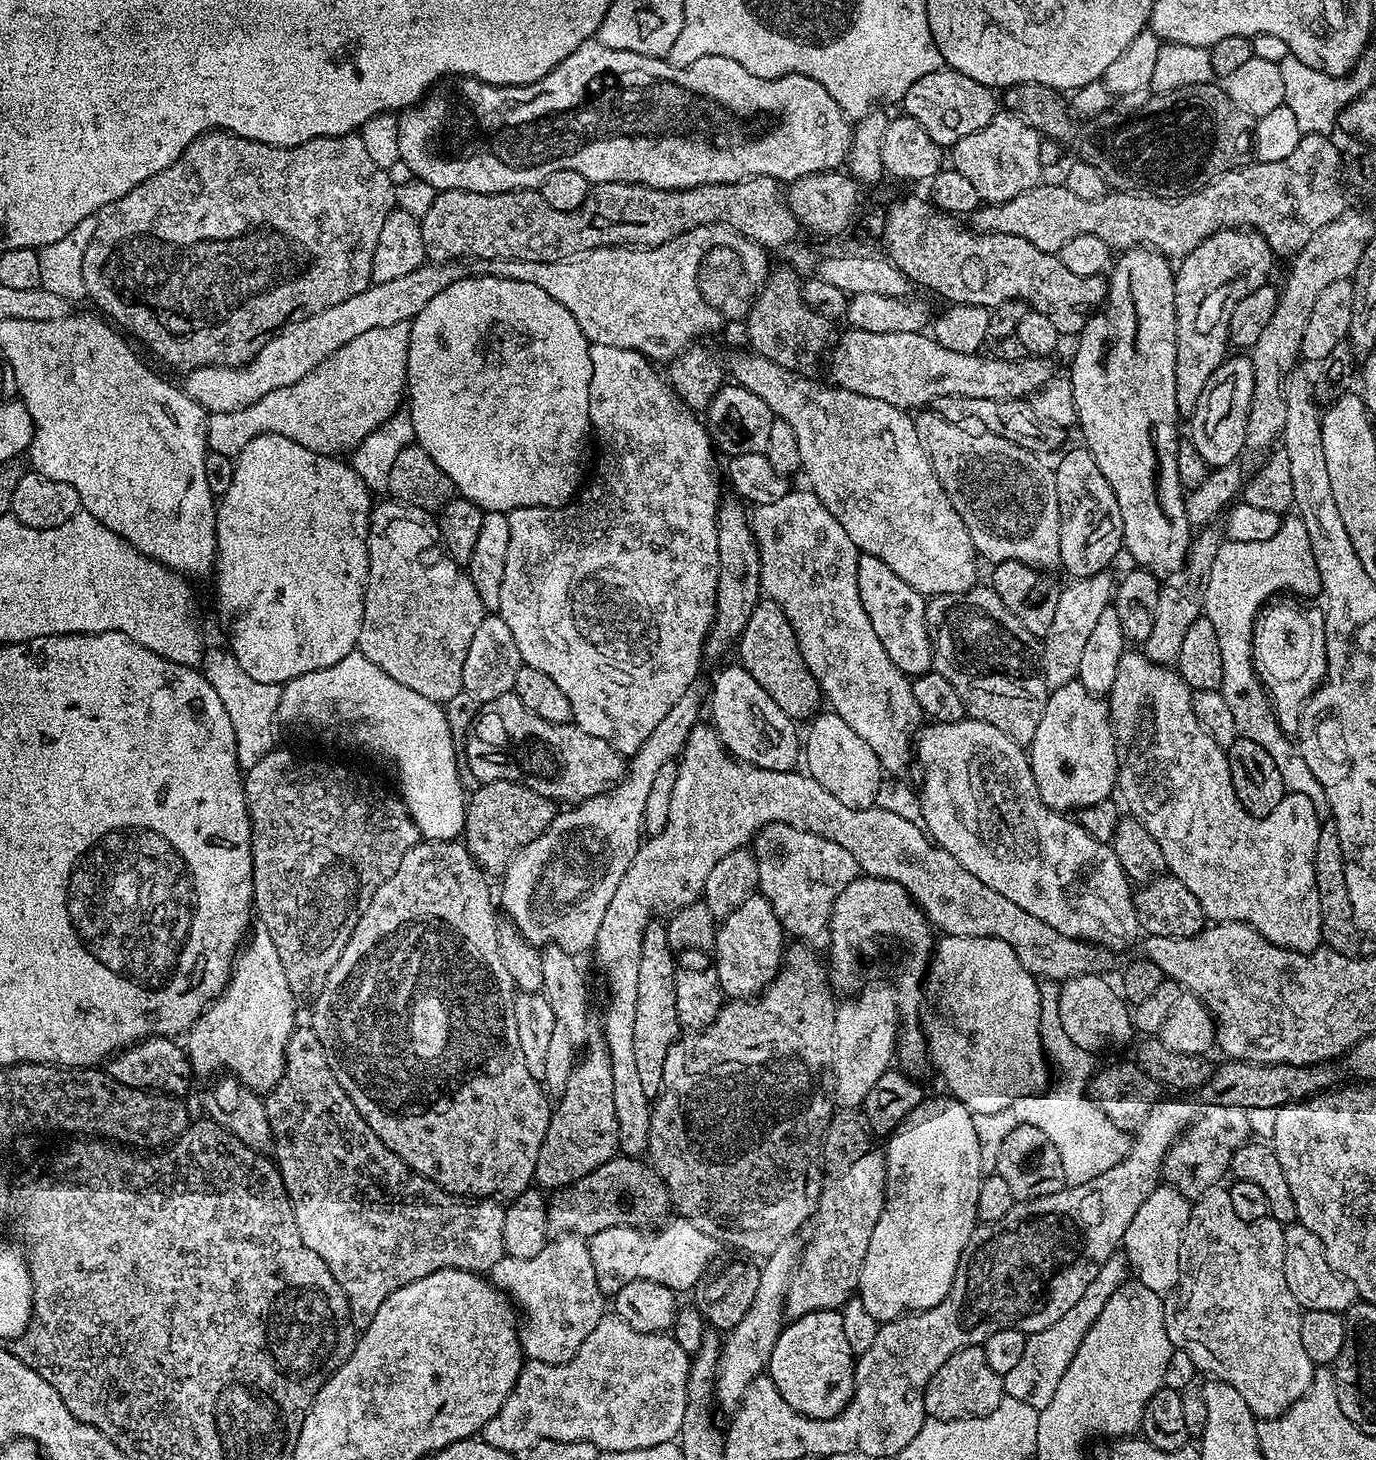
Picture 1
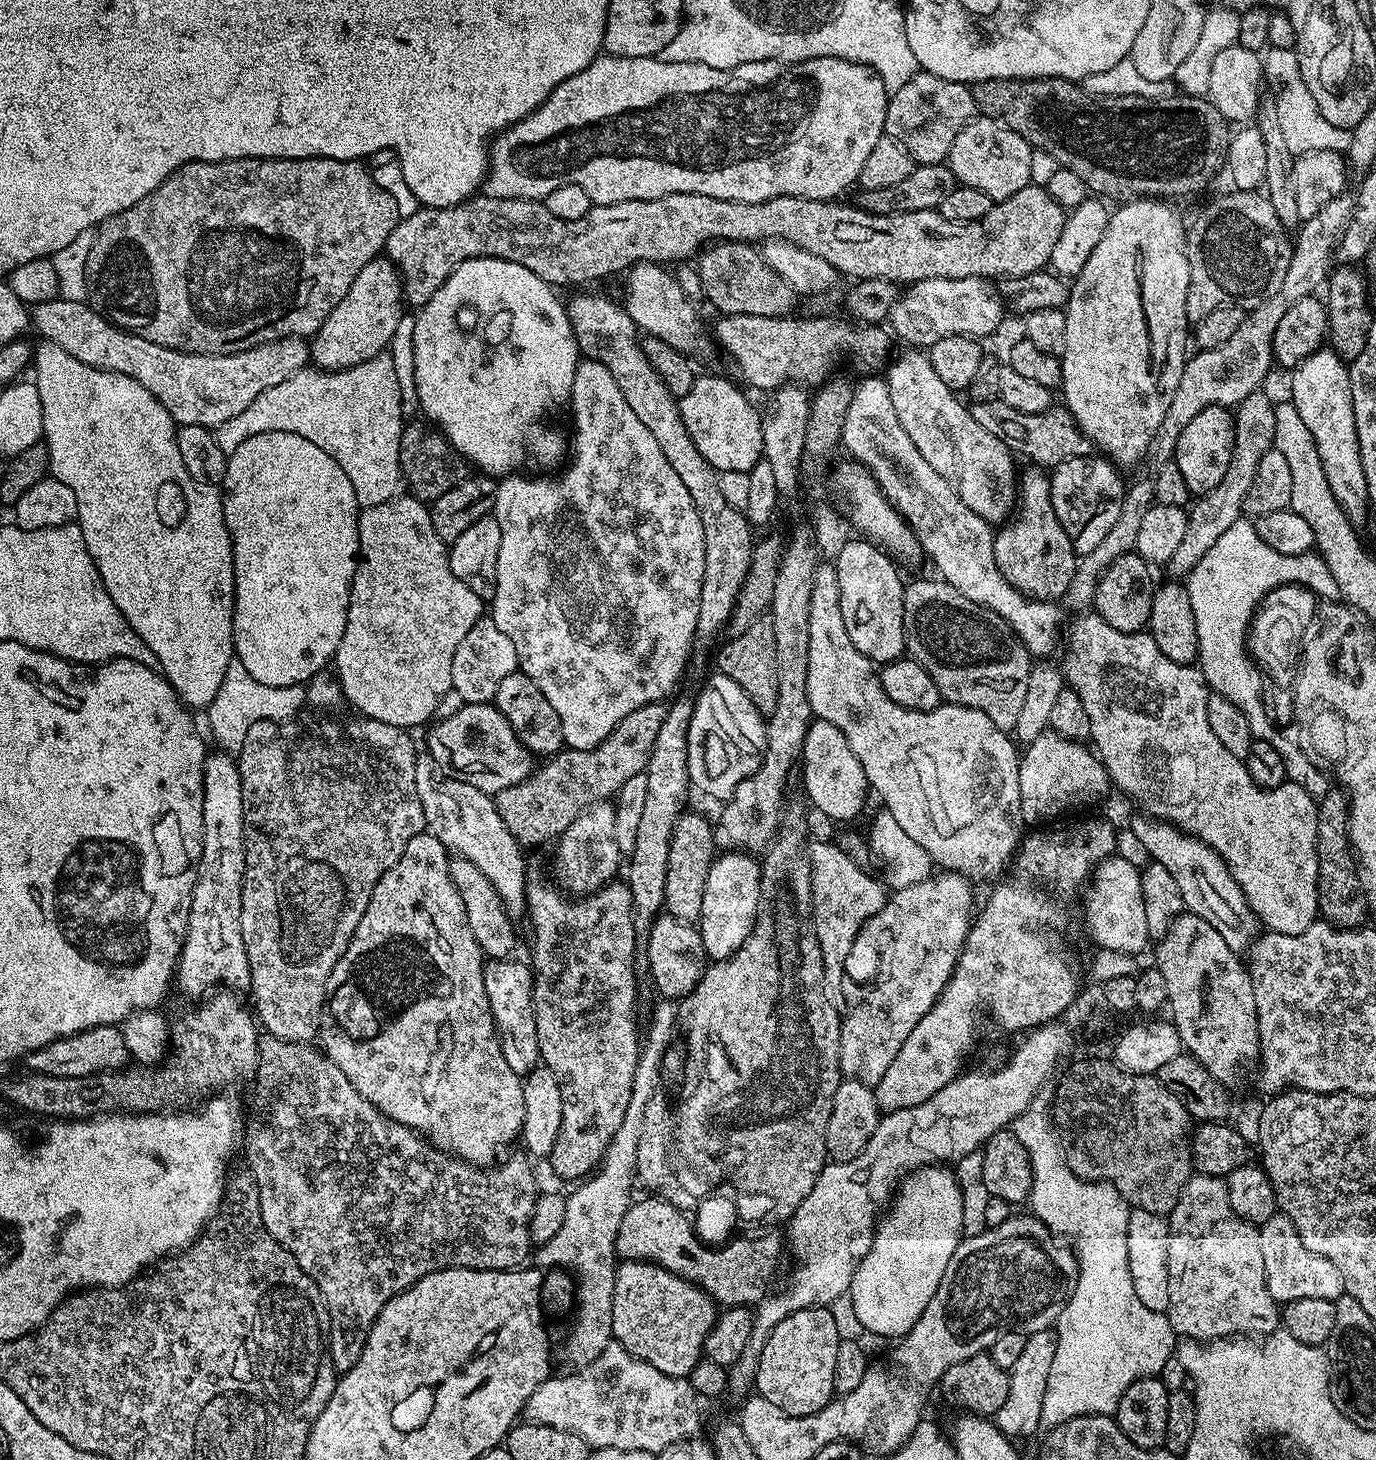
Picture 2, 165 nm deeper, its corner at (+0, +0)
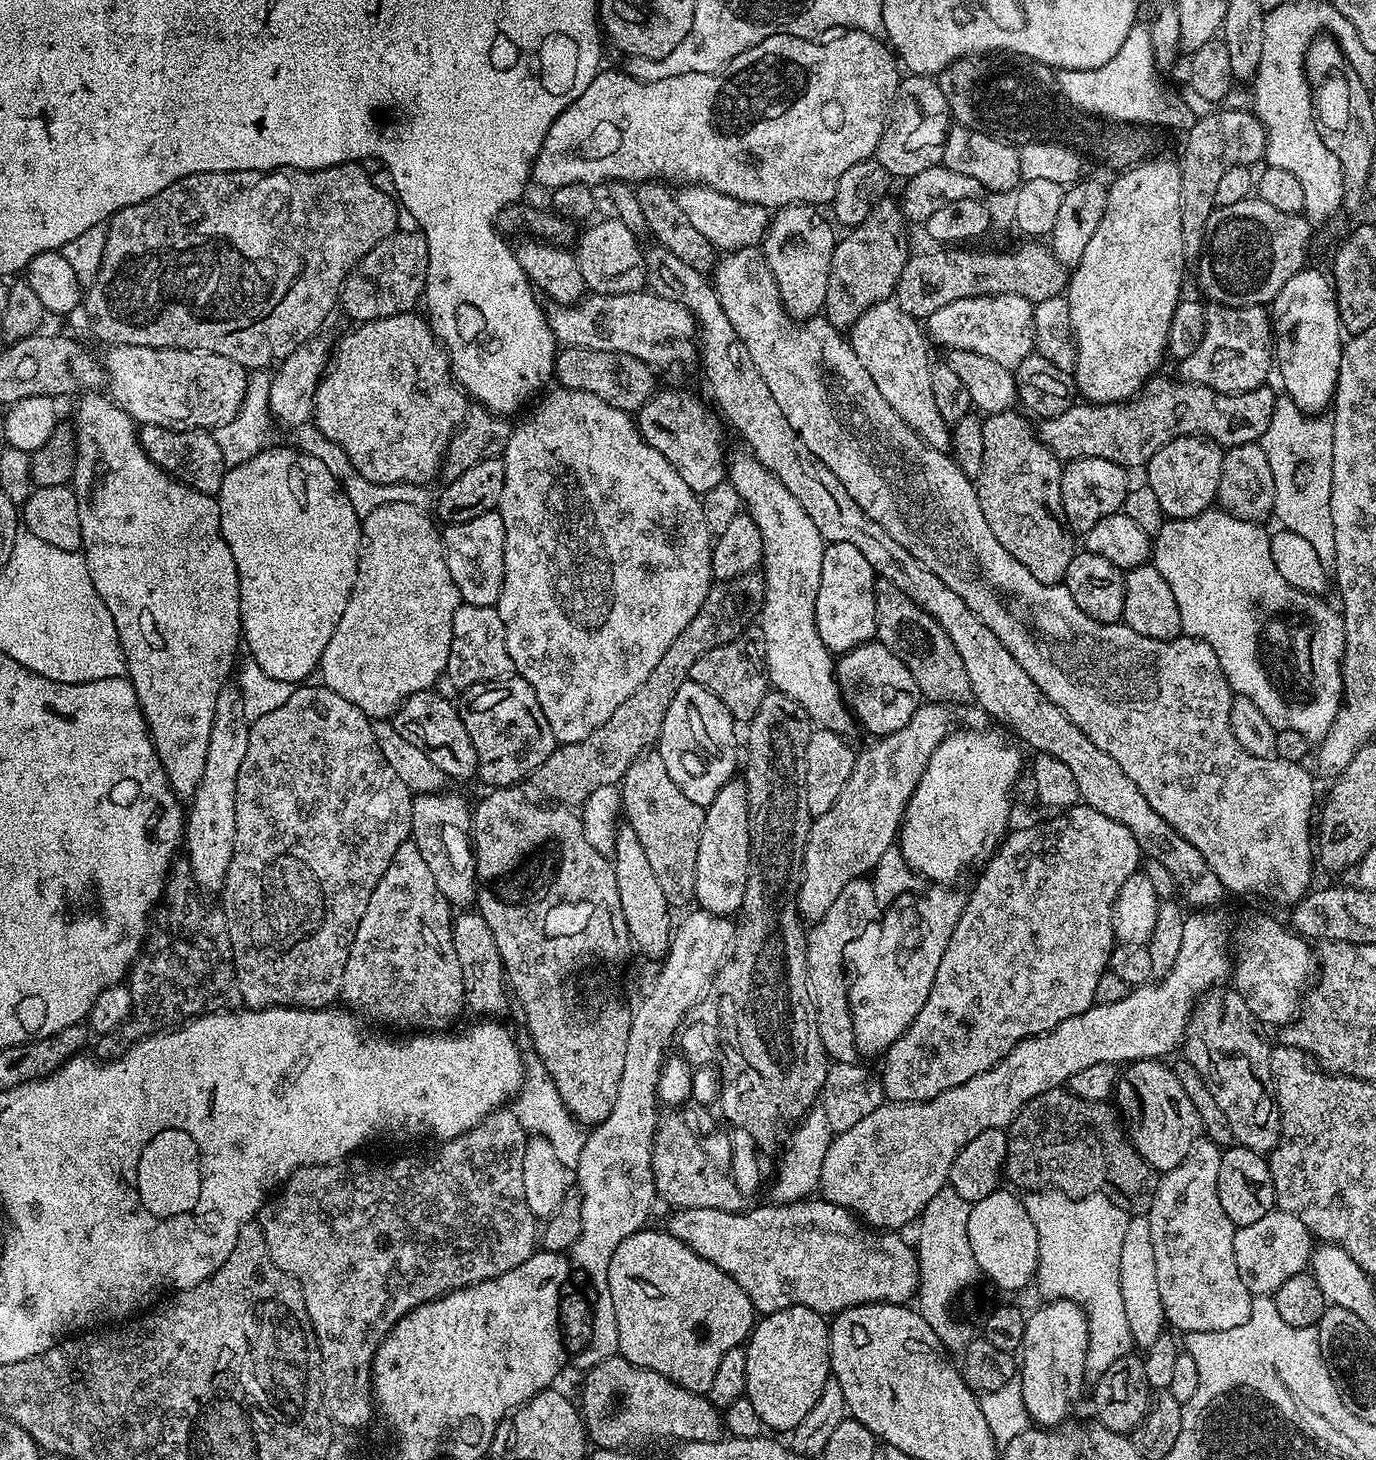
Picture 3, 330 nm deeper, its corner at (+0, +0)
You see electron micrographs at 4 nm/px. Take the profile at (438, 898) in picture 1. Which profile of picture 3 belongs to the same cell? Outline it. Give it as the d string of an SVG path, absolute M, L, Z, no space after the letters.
M411 838L404 840L402 846L394 850L394 858L390 858L386 874L382 874L366 902L348 951L339 999L345 1000L343 1003L365 1021L389 1024L392 1028L412 1028L408 1030L447 1029L447 1024L454 1023L460 1011L466 1008L462 966L458 966L458 954L454 954L452 941L453 919L453 905L448 903L442 890L438 890L438 882L434 882L430 866L426 866L422 859L422 850L418 850Z

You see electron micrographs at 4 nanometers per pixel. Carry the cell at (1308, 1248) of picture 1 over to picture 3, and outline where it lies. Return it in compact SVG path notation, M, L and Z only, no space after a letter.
M1274 1210L1250 1226L1236 1229L1234 1234L1234 1262L1238 1262L1238 1278L1253 1297L1272 1296L1282 1282L1309 1267L1314 1251L1314 1237L1308 1227L1289 1212Z

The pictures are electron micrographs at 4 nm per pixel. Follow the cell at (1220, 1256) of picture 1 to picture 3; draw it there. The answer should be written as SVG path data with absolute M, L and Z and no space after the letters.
M1197 1140L1190 1154L1186 1154L1174 1170L1160 1176L1156 1197L1147 1215L1164 1318L1180 1334L1236 1330L1252 1313L1254 1297L1242 1286L1238 1262L1234 1262L1237 1227L1226 1218L1226 1210L1222 1210L1222 1202L1218 1202L1221 1151L1221 1145L1214 1140Z

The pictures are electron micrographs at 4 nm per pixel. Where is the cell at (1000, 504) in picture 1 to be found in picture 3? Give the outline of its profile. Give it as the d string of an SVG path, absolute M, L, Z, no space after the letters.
M895 299L883 300L850 329L850 343L854 354L858 354L862 366L874 378L874 386L882 393L882 398L894 406L898 414L932 448L947 449L950 444L950 425L938 414L934 406L934 386L932 385L933 361L928 360L927 335L921 321L906 314L896 304Z

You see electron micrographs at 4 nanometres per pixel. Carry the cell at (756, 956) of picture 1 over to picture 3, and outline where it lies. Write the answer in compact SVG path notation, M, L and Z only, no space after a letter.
M733 778L720 787L714 802L704 808L702 834L698 838L698 870L694 870L694 900L699 907L715 916L727 917L743 909L749 850L748 786L743 779Z

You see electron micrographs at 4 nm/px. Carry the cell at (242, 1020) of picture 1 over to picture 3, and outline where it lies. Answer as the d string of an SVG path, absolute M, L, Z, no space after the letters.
M229 682L222 686L222 690L218 694L218 702L214 706L214 726L210 726L210 746L206 746L206 766L202 766L202 778L198 782L196 792L190 797L190 804L186 812L186 823L184 826L183 843L186 845L186 859L188 865L192 867L192 876L196 880L196 885L200 887L205 893L216 892L219 893L224 886L224 879L226 878L226 870L230 870L230 858L234 854L234 834L236 833L236 823L234 822L234 814L236 813L236 787L238 786L238 770L242 766L242 758L246 758L246 742L248 741L248 726L250 720L244 715L243 698L239 688L235 683Z

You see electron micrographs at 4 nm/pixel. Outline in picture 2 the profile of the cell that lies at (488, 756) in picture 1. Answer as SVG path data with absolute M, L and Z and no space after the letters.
M465 703L456 714L445 720L437 719L428 730L427 755L435 758L438 766L450 769L451 775L470 782L470 786L478 786L483 792L495 794L506 790L506 786L520 784L534 771L532 753L516 737L495 703Z

